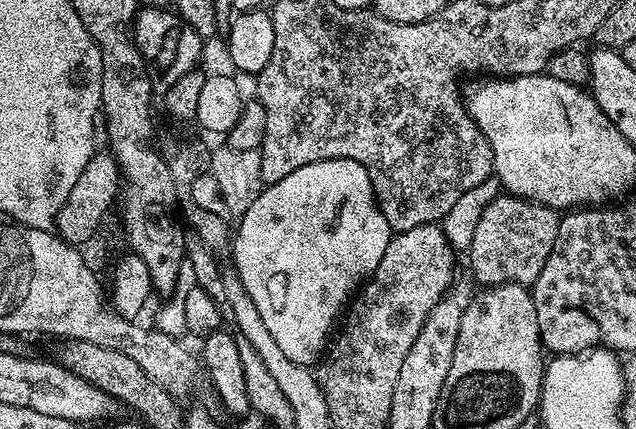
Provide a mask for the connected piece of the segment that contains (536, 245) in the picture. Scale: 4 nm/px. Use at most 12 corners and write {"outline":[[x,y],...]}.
{"outline":[[508,192],[467,251],[472,281],[532,287],[561,214]]}

